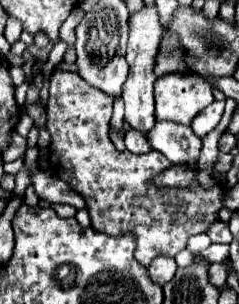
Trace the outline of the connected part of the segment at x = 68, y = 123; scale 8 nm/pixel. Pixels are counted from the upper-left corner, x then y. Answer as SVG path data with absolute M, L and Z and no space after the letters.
M54 71L50 79L50 99L48 99L48 119L46 129L52 133L52 167L54 171L64 177L70 187L86 199L86 207L90 211L92 227L96 231L104 231L108 235L120 235L126 231L136 233L136 251L134 257L148 267L150 261L158 255L174 257L180 249L186 247L186 241L194 233L202 233L208 229L212 221L216 221L216 211L222 207L220 193L222 187L216 185L212 189L202 189L198 181L192 187L158 187L152 183L152 177L158 175L162 169L170 167L168 159L158 155L158 151L150 151L148 155L134 155L130 151L118 151L108 137L110 131L110 117L112 117L112 103L114 99L94 87L88 87L86 81L80 79L74 71Z

